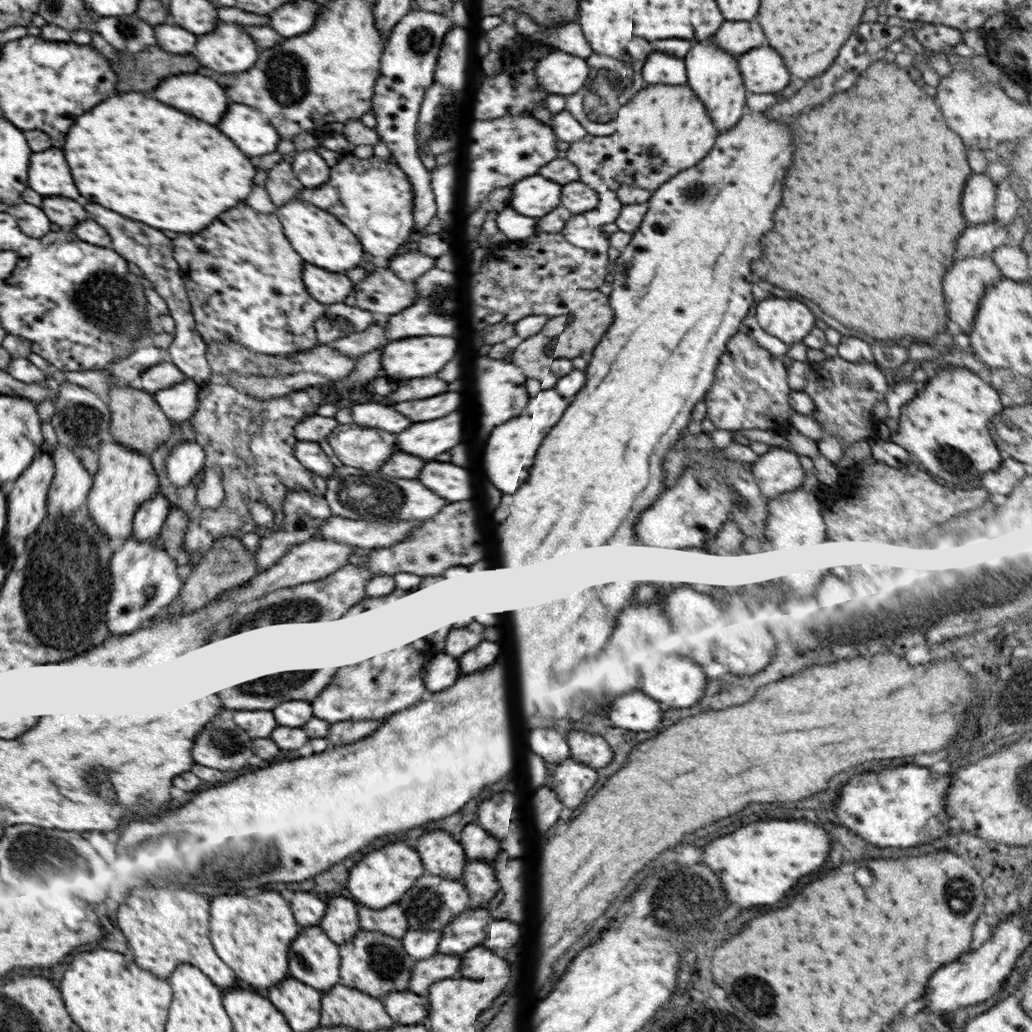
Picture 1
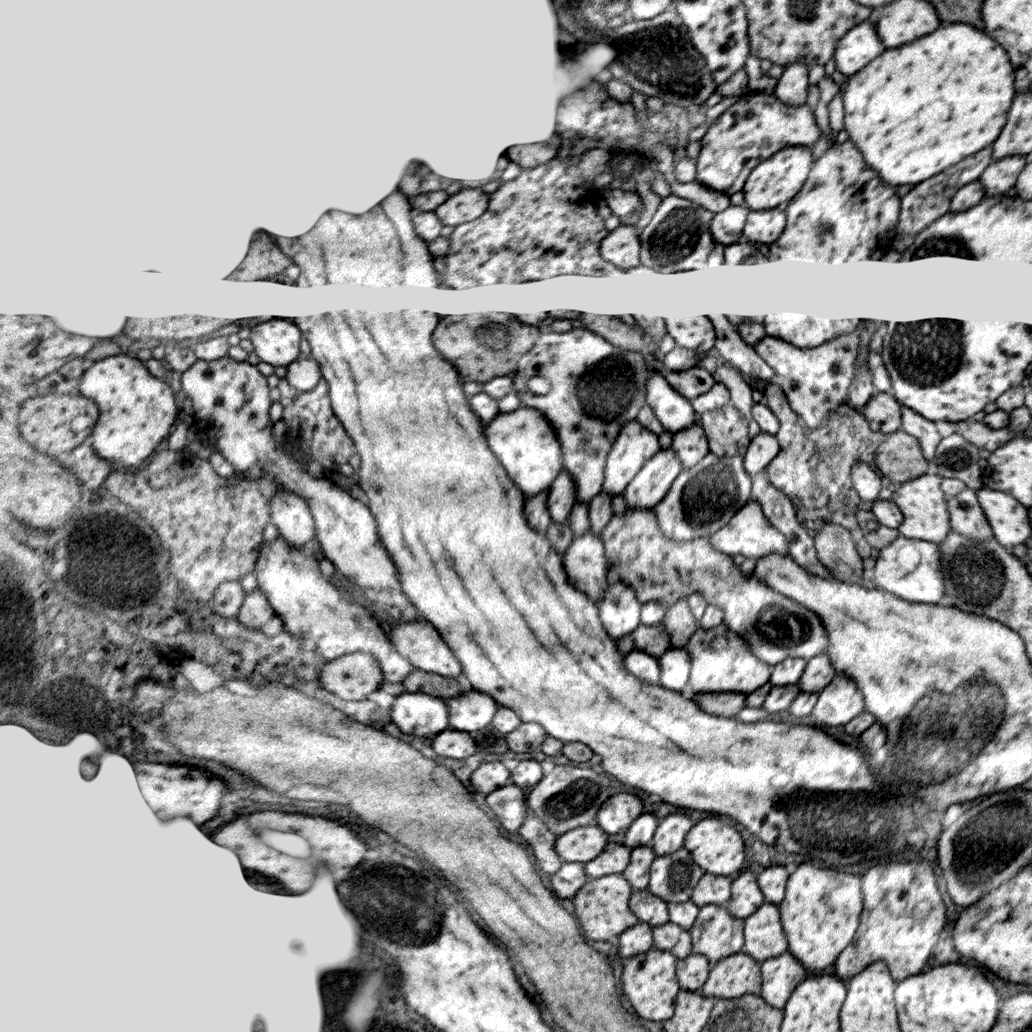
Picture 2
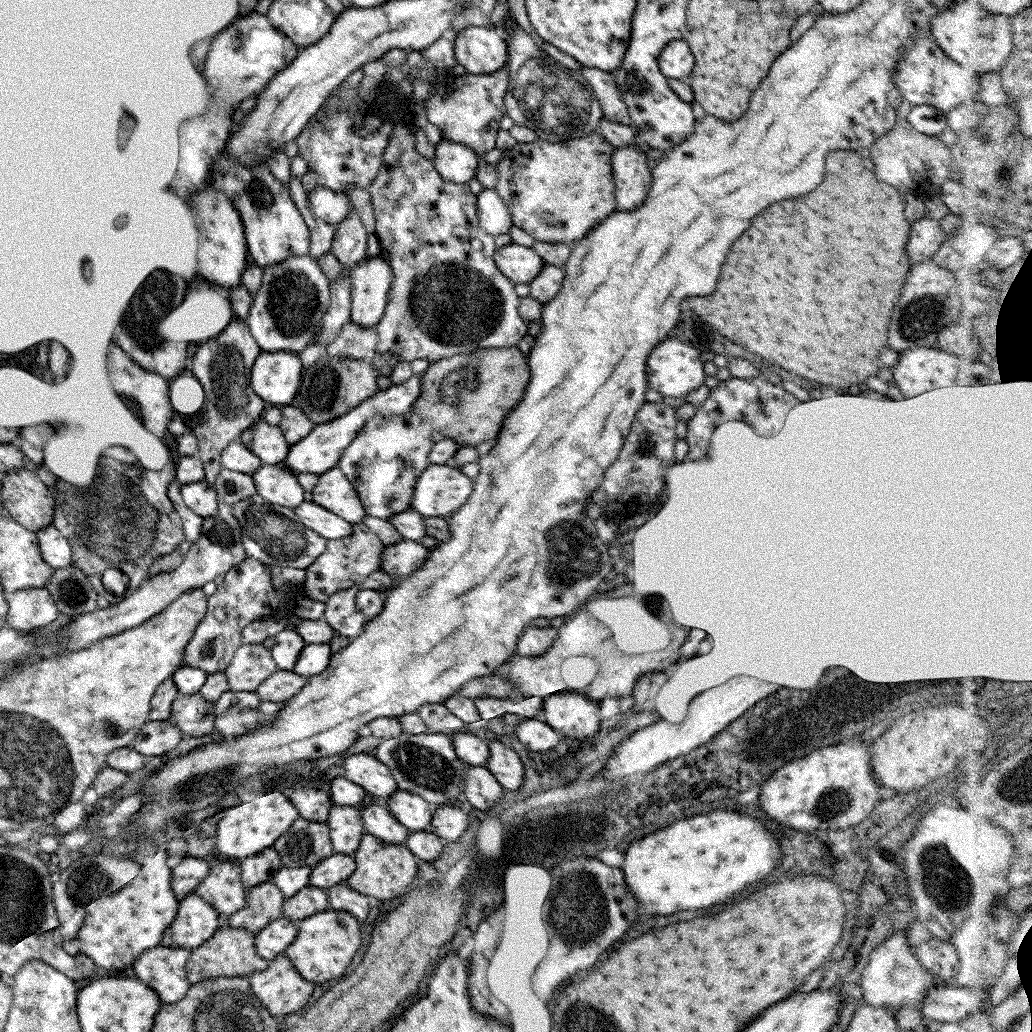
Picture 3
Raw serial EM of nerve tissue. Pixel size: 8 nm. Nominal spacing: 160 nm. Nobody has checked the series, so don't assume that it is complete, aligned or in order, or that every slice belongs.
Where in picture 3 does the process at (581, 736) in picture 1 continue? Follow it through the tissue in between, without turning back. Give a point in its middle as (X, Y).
(506, 767)

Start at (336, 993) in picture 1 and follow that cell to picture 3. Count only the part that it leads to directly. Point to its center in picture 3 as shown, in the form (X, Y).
(225, 953)

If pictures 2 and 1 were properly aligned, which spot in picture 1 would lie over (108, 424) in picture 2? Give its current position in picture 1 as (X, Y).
(978, 439)

